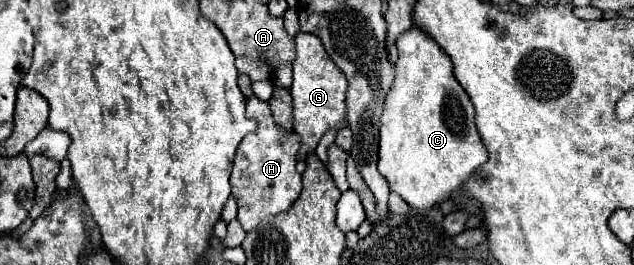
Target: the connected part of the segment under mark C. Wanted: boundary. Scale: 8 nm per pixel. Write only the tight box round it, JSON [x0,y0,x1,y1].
[378,27,488,211]

